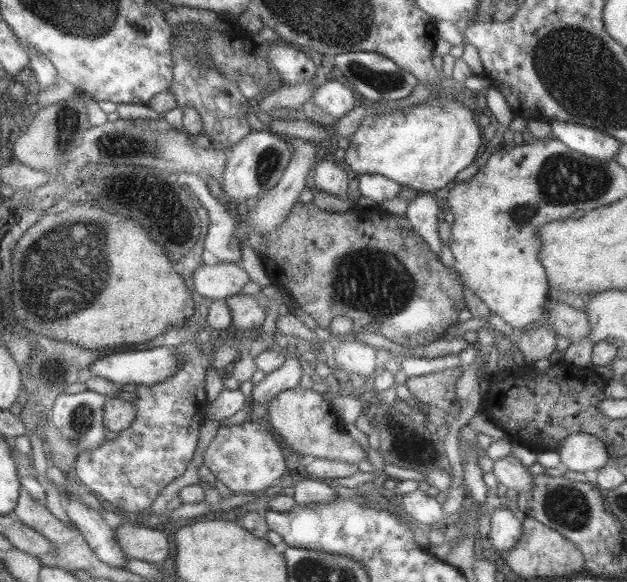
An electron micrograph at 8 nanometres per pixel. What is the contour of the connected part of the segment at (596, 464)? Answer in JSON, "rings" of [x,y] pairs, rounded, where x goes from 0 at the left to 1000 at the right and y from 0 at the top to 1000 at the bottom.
{"rings":[[[909,746],[888,768],[895,802],[931,813],[970,797],[967,768],[941,746]]]}

